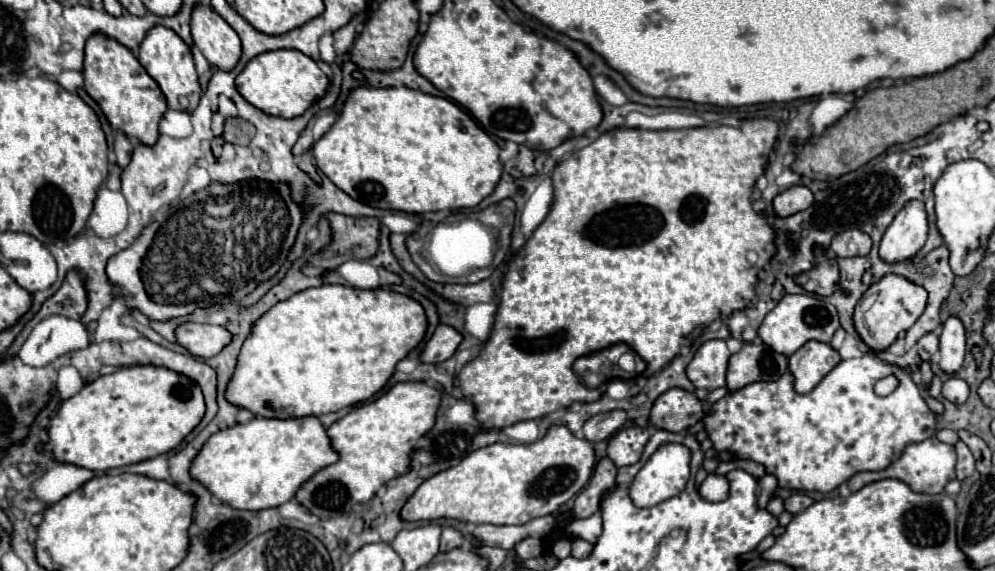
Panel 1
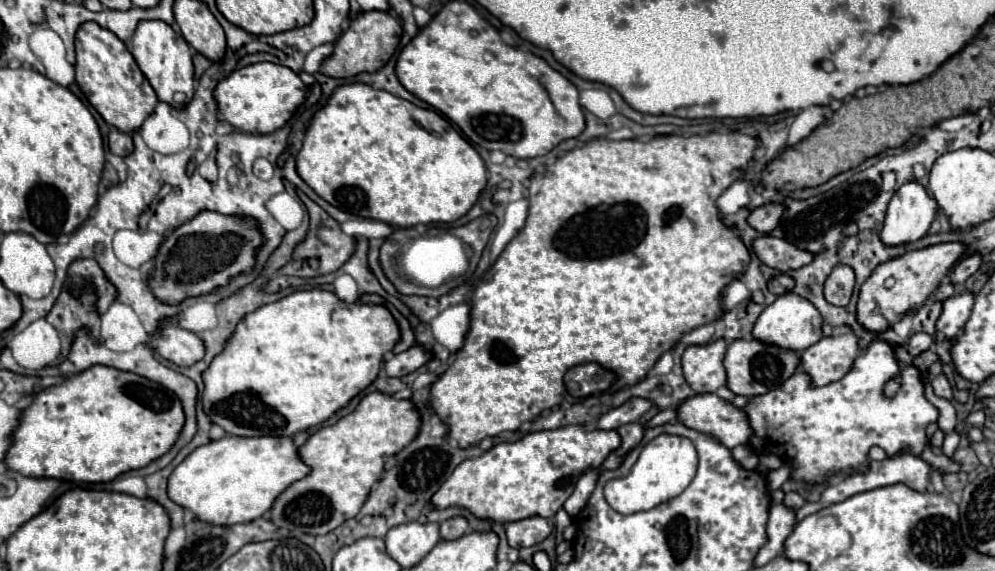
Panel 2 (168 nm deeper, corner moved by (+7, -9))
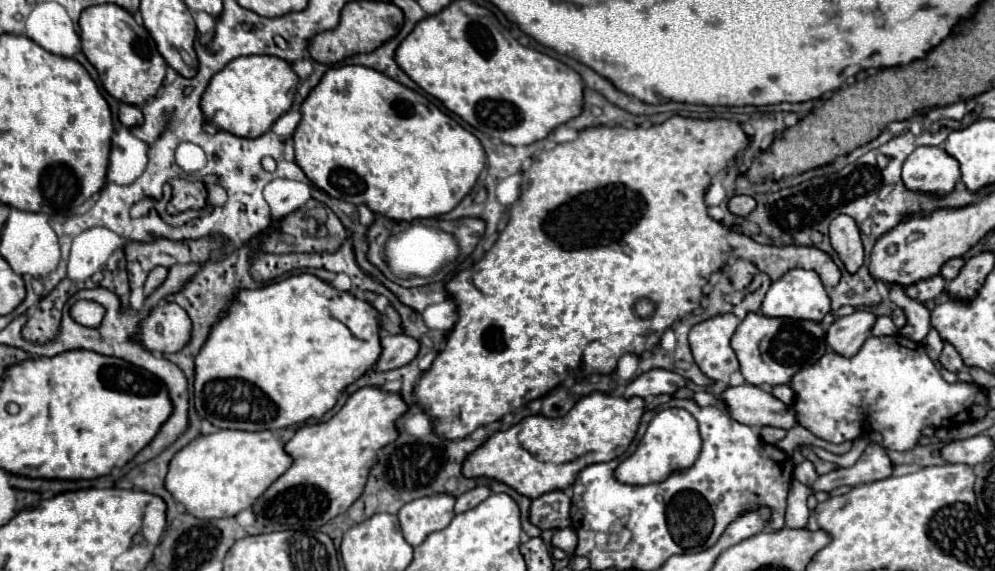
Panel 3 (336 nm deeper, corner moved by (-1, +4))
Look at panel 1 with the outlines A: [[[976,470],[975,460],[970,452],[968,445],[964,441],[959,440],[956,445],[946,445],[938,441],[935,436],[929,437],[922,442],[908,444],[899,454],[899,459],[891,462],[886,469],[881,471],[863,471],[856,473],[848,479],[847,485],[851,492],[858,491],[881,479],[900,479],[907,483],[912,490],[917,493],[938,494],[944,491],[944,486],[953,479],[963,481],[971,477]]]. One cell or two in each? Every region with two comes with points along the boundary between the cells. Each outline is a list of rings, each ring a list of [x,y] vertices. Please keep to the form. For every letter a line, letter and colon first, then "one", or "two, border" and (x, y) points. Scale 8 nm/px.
A: two, border (953, 446), (956, 454), (954, 472), (957, 478)

